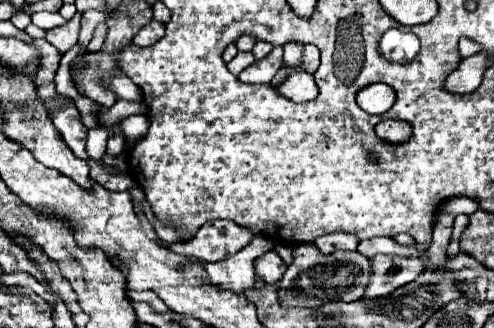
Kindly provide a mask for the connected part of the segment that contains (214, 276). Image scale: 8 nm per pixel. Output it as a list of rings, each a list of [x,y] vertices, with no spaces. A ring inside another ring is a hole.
[[[256,235],[242,251],[238,251],[238,255],[230,255],[230,259],[218,263],[204,263],[210,285],[218,287],[220,291],[232,291],[236,295],[250,291],[256,285],[254,259],[270,249],[270,239],[262,239],[262,235]]]

